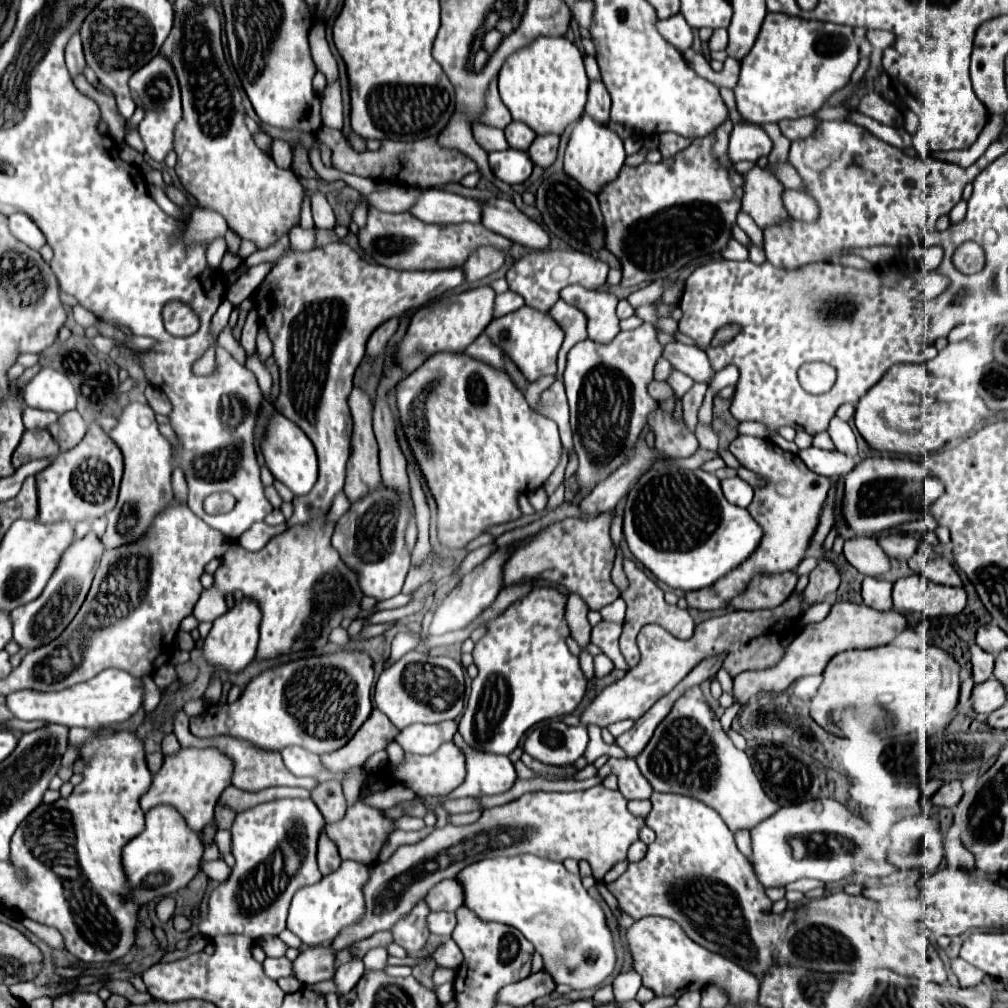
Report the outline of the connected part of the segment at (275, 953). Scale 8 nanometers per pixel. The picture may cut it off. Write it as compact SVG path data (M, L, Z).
M263 936L263 938L259 940L259 944L261 944L261 948L265 950L265 954L271 956L271 958L281 958L281 956L285 956L287 944L283 944L277 936Z

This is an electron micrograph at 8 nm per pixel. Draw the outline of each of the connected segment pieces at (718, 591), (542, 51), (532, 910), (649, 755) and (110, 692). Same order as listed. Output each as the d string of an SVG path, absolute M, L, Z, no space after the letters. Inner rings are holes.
M737 436L731 442L729 450L735 454L735 458L745 468L749 468L753 472L759 472L763 478L769 480L767 488L755 490L755 498L747 508L749 514L755 520L759 520L759 526L763 528L763 538L759 542L759 548L743 564L739 564L737 568L727 572L727 576L719 578L719 582L711 584L703 590L695 590L695 592L685 594L687 604L691 608L697 608L697 610L725 608L727 600L731 600L733 596L743 592L747 588L749 580L759 572L777 574L777 572L795 570L799 566L799 562L805 558L811 536L815 534L815 528L819 524L819 514L821 514L823 502L825 502L829 486L831 486L829 478L811 472L799 460L799 456L781 450L779 446L775 446L767 438Z
M537 38L531 46L515 52L499 72L499 94L513 120L527 124L535 134L561 136L583 114L589 78L579 48L567 38Z
M509 856L509 858L485 858L477 864L463 868L455 880L463 888L463 906L467 906L483 922L509 924L523 932L523 936L543 956L545 970L551 972L557 984L569 984L573 990L585 990L599 986L615 968L613 936L605 924L601 906L587 894L577 874L565 870L563 864L543 860L539 856Z
M699 686L687 690L675 702L635 762L653 790L701 800L723 818L731 832L751 830L779 810L779 804L761 790L747 754L737 750L723 728L719 728Z
M115 668L103 670L93 680L75 684L59 692L35 692L19 690L7 696L7 706L19 720L45 720L61 726L81 726L81 728L105 728L111 724L121 724L129 720L143 704L143 682L129 672Z

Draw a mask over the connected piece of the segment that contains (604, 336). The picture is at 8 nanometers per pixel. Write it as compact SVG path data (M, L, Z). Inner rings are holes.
M573 286L573 296L569 288L567 296L561 298L567 304L579 308L587 316L589 340L599 344L609 344L621 332L619 318L615 314L615 306L619 300L611 292L585 290L583 286Z

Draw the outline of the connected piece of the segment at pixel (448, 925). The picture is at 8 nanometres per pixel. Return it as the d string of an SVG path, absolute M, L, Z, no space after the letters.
M431 912L427 916L429 932L439 934L439 936L451 936L455 924L457 924L457 918L453 912Z

